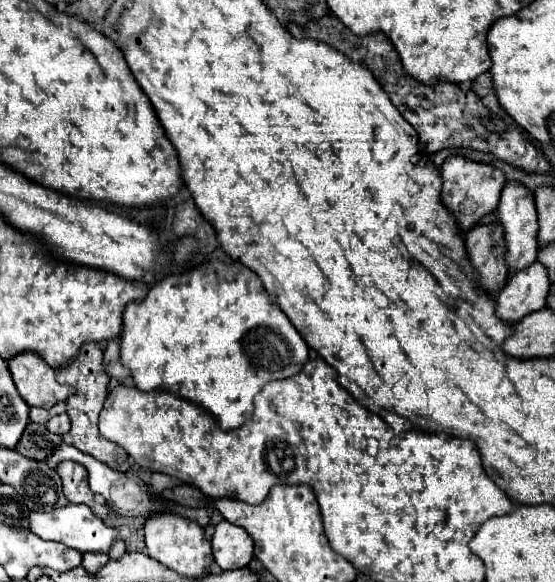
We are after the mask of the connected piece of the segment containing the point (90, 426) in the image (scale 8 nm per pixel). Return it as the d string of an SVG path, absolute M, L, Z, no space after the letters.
M85 343L81 347L77 359L57 371L57 381L63 385L75 387L75 395L71 395L67 399L67 413L71 417L71 431L67 435L63 435L63 441L67 445L77 447L83 453L89 453L97 461L107 463L115 471L127 471L129 469L129 461L127 461L129 455L125 453L125 449L107 441L105 437L101 437L99 429L97 429L97 419L103 409L103 401L107 397L107 385L109 385L109 377L103 371L103 347L99 343Z

